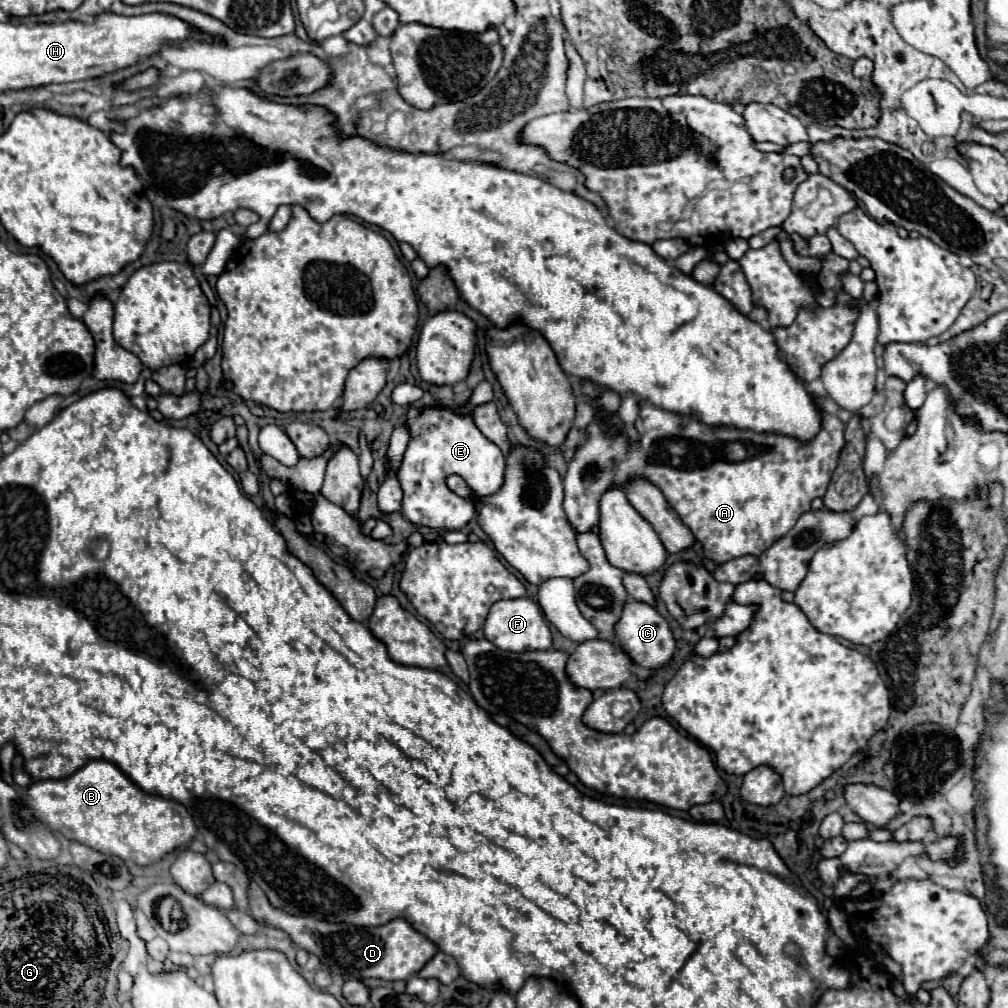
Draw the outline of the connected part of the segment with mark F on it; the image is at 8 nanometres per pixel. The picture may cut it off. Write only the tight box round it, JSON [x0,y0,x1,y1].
[483,597,551,651]

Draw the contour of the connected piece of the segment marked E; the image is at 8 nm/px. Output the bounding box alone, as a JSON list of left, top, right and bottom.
[397,407,505,529]

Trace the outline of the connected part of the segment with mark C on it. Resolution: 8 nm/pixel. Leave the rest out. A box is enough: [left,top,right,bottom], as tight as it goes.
[615,599,675,669]

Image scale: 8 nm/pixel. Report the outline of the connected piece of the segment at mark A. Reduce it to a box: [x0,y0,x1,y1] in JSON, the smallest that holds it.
[563,401,845,565]

